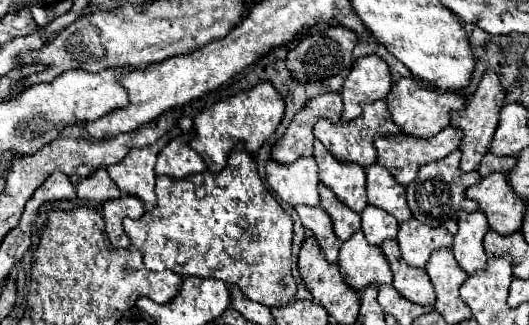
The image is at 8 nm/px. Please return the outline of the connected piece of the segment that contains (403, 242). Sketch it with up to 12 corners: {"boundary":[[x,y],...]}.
{"boundary":[[412,218],[400,224],[398,244],[410,266],[424,268],[452,234]]}

